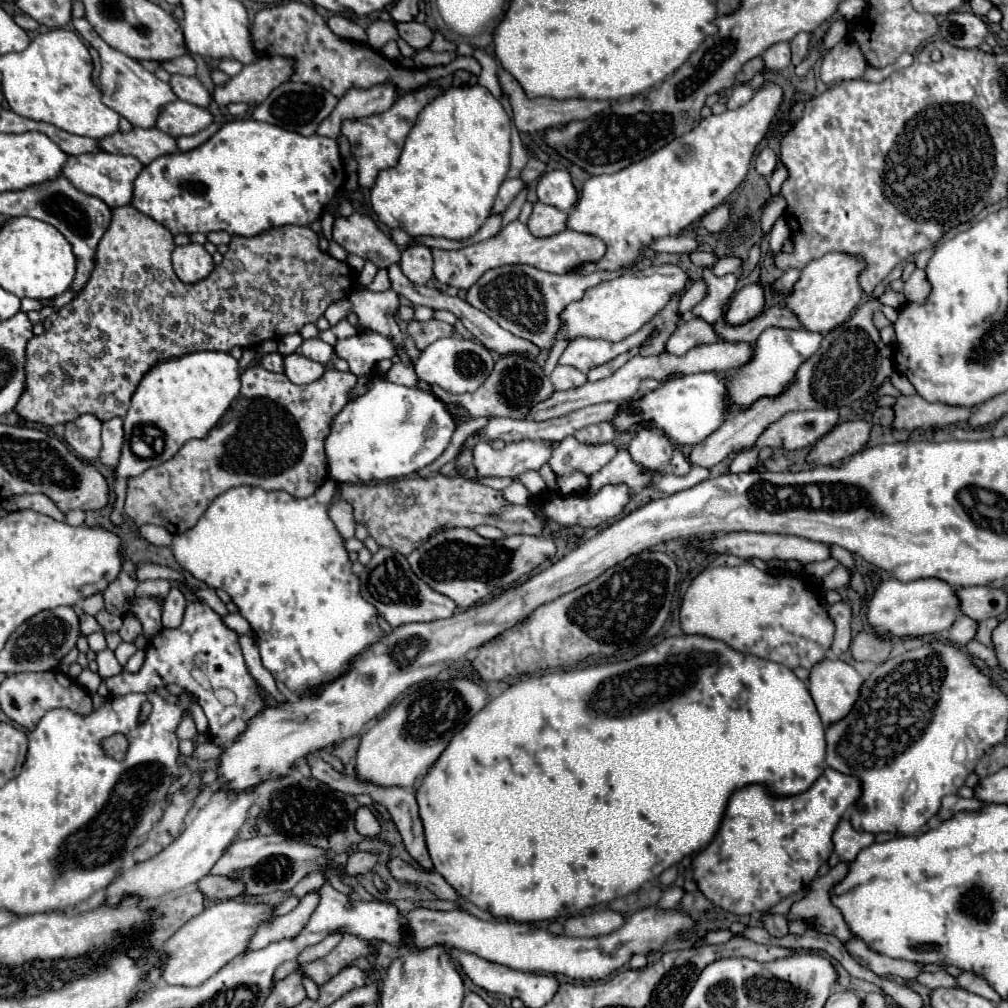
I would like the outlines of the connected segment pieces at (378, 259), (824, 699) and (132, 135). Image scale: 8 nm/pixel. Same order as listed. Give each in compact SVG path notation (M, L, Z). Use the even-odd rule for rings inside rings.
M357 211L349 217L335 217L333 239L341 247L345 247L345 251L369 259L377 267L389 267L393 263L399 263L401 257L399 247L377 229L375 221Z
M823 659L811 667L809 693L825 725L843 719L853 707L863 677L841 659Z
M133 127L129 133L113 133L105 139L97 141L101 151L107 153L121 153L121 155L133 155L137 157L143 165L151 163L153 159L157 159L159 155L165 153L175 153L175 139L163 131L159 131L157 127L151 129L141 129L141 127Z

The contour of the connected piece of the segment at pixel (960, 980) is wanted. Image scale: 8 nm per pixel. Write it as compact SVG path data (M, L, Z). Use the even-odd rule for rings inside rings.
M963 971L963 973L957 977L957 987L965 989L965 991L969 991L969 993L981 995L981 997L985 997L985 999L989 999L989 1001L995 1001L995 1003L1001 1001L1001 997L989 987L989 983L987 983L985 979L981 979L981 977L973 975L973 973L967 973L967 971Z

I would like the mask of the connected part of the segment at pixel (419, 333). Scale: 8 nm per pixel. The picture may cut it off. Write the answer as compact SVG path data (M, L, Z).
M429 319L429 321L409 321L407 323L407 335L413 339L415 347L419 351L423 351L433 341L437 341L441 337L455 335L455 329L453 329L453 325L443 323L443 321L437 321L437 319Z

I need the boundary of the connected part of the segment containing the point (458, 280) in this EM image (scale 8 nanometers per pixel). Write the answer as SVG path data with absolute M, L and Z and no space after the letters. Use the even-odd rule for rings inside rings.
M513 221L505 227L501 227L501 231L495 237L485 239L477 245L469 245L469 247L459 249L459 251L433 249L433 261L435 261L433 273L441 285L469 289L487 269L493 269L493 267L525 263L525 265L537 267L537 269L547 271L547 273L567 273L573 267L579 267L579 265L589 263L589 261L597 261L603 253L605 253L603 241L593 237L593 235L575 233L575 231L561 231L553 237L539 239L539 237L533 237L529 233L527 225Z

